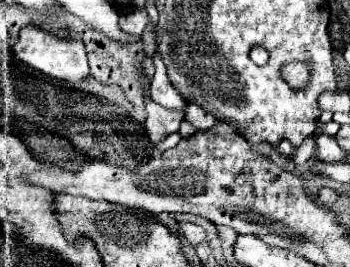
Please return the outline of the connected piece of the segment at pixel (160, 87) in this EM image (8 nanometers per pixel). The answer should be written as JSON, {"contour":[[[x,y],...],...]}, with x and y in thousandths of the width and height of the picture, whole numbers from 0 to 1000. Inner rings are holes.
{"contour":[[[437,199],[437,228],[443,228],[443,281],[437,281],[437,303],[431,303],[431,371],[443,386],[477,401],[477,408],[529,416],[534,378],[506,348],[506,333],[477,296],[471,243],[466,243],[454,199]]]}

